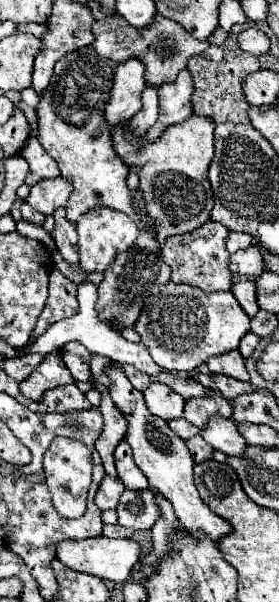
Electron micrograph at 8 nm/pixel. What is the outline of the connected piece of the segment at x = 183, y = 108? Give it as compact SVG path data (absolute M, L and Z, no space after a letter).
M182 69L172 83L164 83L160 91L160 117L154 123L154 127L148 129L148 141L154 141L168 125L186 121L194 109L192 109L192 93L194 93L194 81L192 73L188 69Z

